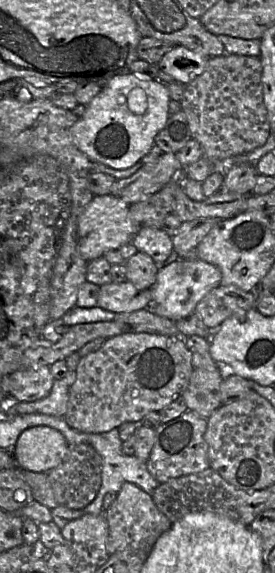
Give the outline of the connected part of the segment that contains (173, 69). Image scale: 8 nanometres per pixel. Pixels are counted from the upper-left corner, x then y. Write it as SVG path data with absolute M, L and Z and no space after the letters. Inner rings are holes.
M175 45L157 65L177 82L187 85L204 72L209 58L191 48Z

